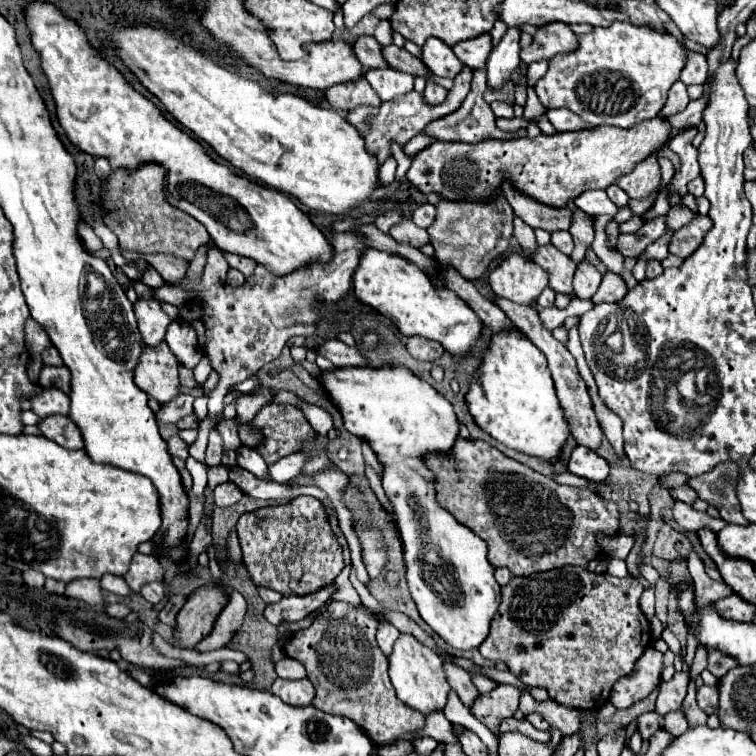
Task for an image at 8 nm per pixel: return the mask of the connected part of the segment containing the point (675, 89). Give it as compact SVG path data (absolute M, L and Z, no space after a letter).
M674 82L670 92L668 92L668 100L662 108L662 116L674 116L678 112L682 112L686 106L688 106L690 98L688 98L688 92L686 92L686 84L684 82Z

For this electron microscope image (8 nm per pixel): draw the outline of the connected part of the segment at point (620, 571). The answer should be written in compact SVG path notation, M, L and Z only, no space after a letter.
M616 558L610 559L606 572L615 577L626 577L628 575L628 570L625 560Z

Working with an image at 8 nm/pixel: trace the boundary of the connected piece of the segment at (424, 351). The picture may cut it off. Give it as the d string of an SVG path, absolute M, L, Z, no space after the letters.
M422 336L406 338L406 350L410 352L412 358L416 358L416 360L430 360L430 362L434 362L436 358L440 358L444 354L444 348L438 342L422 338Z

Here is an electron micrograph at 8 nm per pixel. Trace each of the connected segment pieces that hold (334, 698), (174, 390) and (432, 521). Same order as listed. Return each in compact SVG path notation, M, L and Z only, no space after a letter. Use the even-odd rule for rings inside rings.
M334 602L320 612L306 630L298 630L296 636L284 644L284 650L286 656L304 664L316 688L312 706L354 720L376 746L386 746L398 742L406 734L410 736L422 730L426 718L422 712L398 700L388 678L388 658L374 638L376 626L378 620L370 612L356 610L348 602ZM340 676L344 678L342 684L350 684L350 688L342 688L342 692L336 688Z
M162 340L158 346L146 346L142 350L134 370L134 382L148 396L156 398L160 404L166 404L178 394L178 368L178 358Z
M402 364L382 368L336 368L334 372L322 372L320 384L338 404L344 428L358 438L366 438L384 466L382 486L396 512L394 520L404 542L404 562L406 568L410 568L410 576L406 576L408 588L422 620L452 648L478 648L488 638L490 622L500 606L500 584L494 578L496 568L486 558L486 542L438 506L434 500L434 476L422 464L426 452L448 452L454 446L458 420L452 404Z

